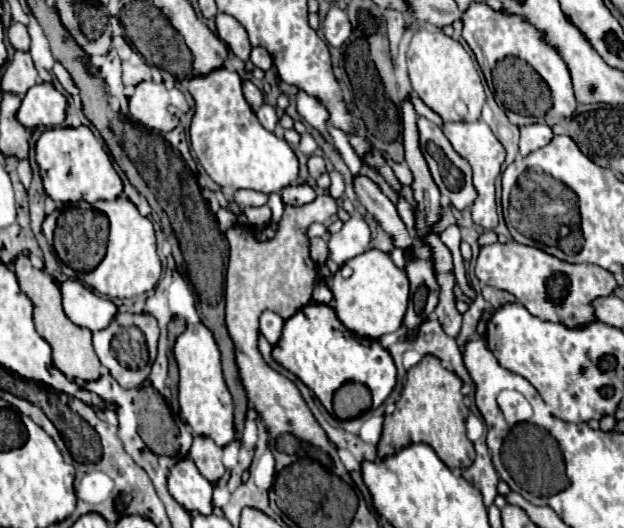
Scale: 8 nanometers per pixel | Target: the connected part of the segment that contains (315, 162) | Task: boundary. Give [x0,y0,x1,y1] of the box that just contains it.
[308,156,324,178]

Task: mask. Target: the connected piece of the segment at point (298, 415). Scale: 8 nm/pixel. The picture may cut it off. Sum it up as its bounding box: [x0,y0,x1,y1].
[226,194,344,478]

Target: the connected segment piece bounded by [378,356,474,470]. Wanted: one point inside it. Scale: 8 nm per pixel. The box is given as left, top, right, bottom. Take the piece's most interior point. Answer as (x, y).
(431, 410)

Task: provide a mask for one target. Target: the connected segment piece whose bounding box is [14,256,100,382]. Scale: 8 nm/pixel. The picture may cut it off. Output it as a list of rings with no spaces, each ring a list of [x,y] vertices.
[[[18,256],[14,260],[14,272],[18,276],[18,284],[22,292],[32,300],[34,304],[34,324],[38,334],[52,346],[52,360],[54,366],[68,378],[76,382],[90,382],[100,378],[100,362],[92,346],[92,332],[88,328],[76,326],[68,320],[68,316],[62,310],[62,296],[56,286],[56,282],[42,270],[36,270],[26,256]]]

